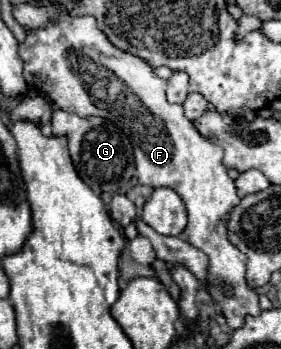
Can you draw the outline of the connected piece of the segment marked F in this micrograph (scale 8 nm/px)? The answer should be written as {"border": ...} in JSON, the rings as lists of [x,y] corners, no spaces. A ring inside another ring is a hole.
{"border":[[[62,16],[54,18],[46,28],[38,28],[26,34],[26,42],[20,44],[20,58],[24,60],[24,78],[28,86],[32,86],[36,92],[48,96],[54,106],[58,106],[64,112],[72,112],[78,116],[102,116],[118,124],[118,128],[130,138],[134,148],[134,160],[136,160],[136,178],[140,184],[150,188],[172,188],[180,194],[180,198],[186,204],[188,210],[188,226],[184,230],[186,240],[200,248],[210,258],[210,294],[216,304],[222,306],[222,312],[228,320],[228,326],[232,330],[240,328],[244,324],[246,314],[260,314],[258,294],[256,290],[248,288],[244,280],[244,262],[246,256],[230,244],[226,226],[230,210],[240,202],[236,194],[236,186],[228,176],[228,170],[222,166],[222,148],[218,144],[208,142],[204,136],[200,136],[192,124],[182,112],[180,104],[170,104],[166,100],[166,80],[156,78],[152,74],[152,68],[140,60],[138,56],[132,56],[128,52],[118,50],[108,42],[108,38],[96,28],[96,20],[92,16]],[[220,284],[228,284],[234,292],[234,296],[224,296],[220,290]]]}

